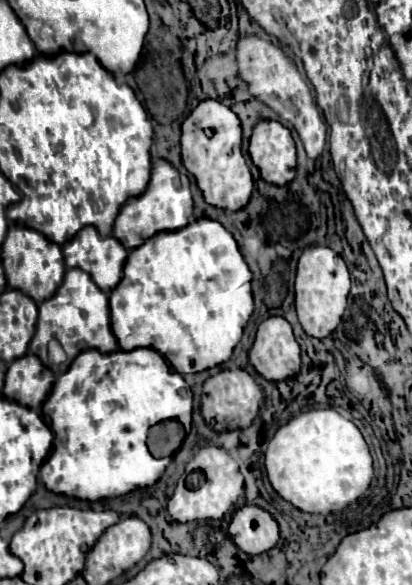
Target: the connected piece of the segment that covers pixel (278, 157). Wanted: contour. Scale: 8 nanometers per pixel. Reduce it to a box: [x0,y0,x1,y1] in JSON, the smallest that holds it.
[250,119,296,185]

